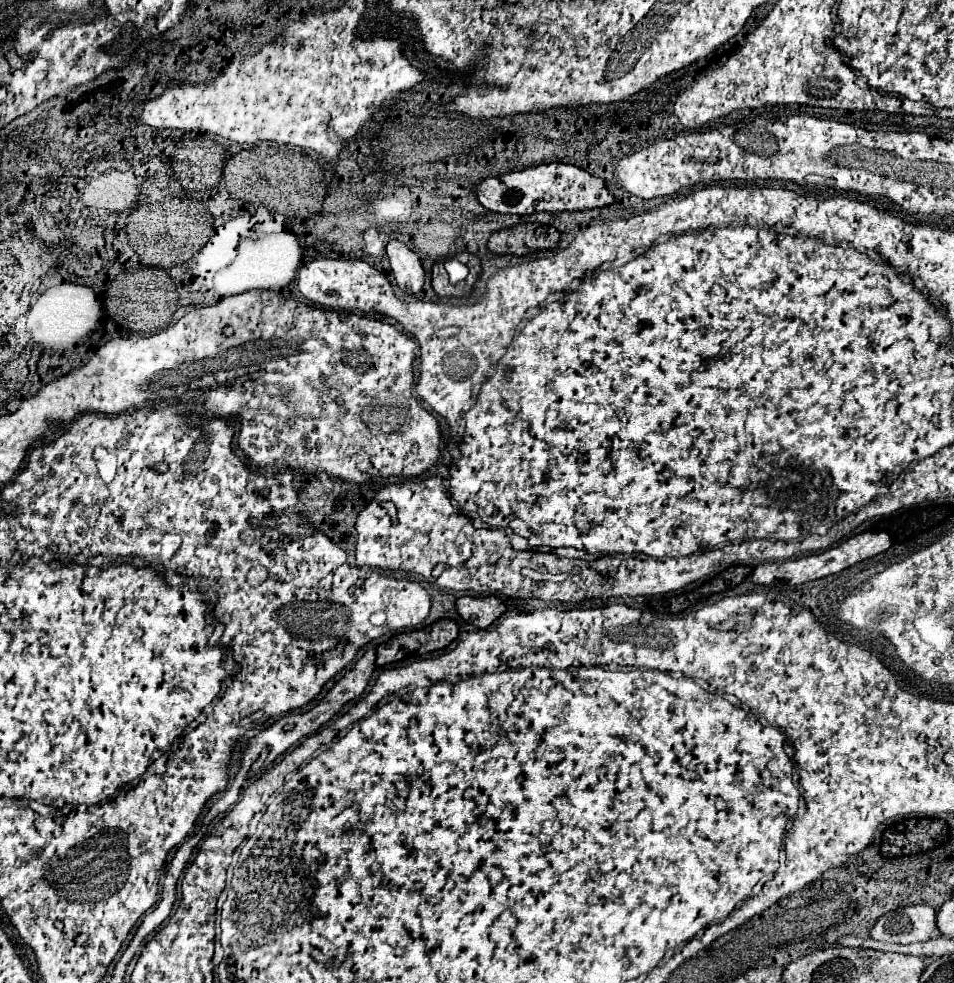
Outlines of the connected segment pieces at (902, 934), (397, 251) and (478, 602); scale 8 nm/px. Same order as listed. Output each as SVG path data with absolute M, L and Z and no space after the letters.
M926 905L898 907L896 911L884 913L874 923L870 937L884 943L916 943L928 941L936 933L936 911Z
M392 239L386 245L386 255L390 259L390 273L394 275L398 287L406 293L420 293L424 287L424 269L418 255L404 243Z
M466 595L456 601L456 609L466 623L484 629L484 627L490 627L506 611L506 605L494 595L488 595L488 597Z

